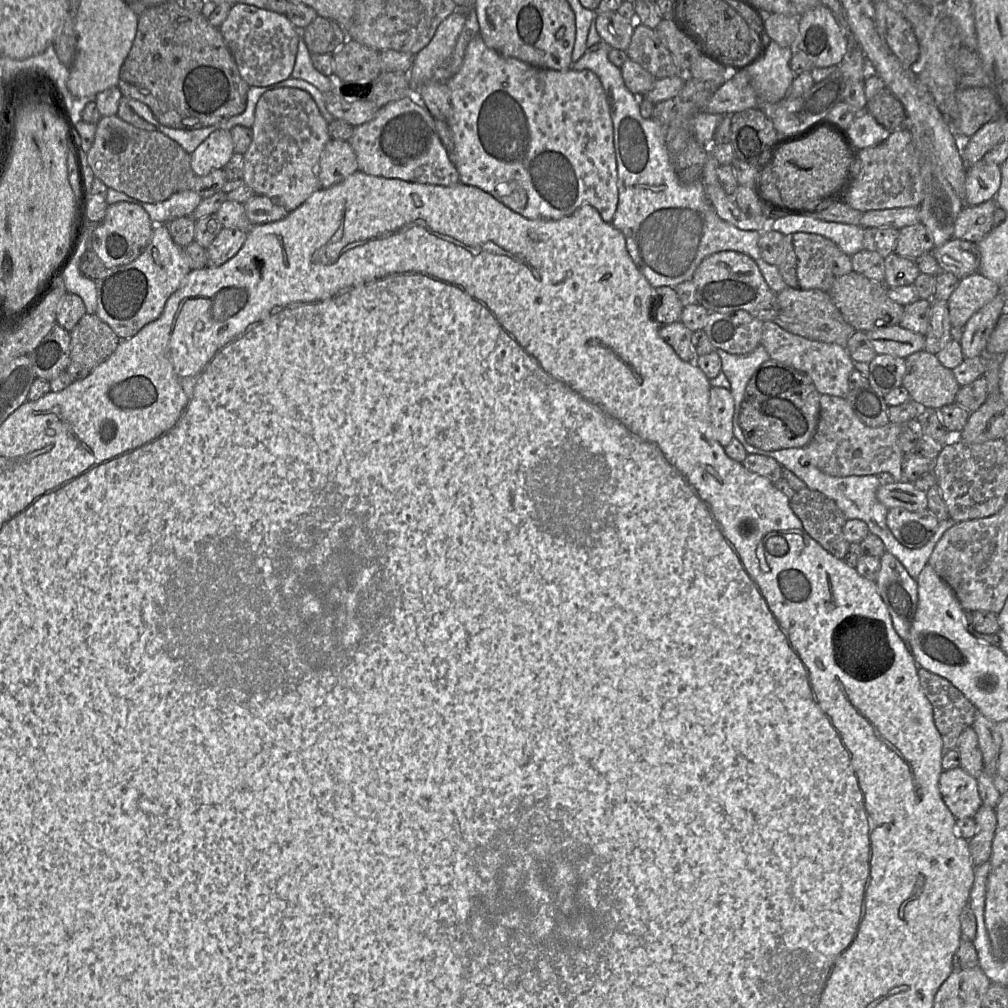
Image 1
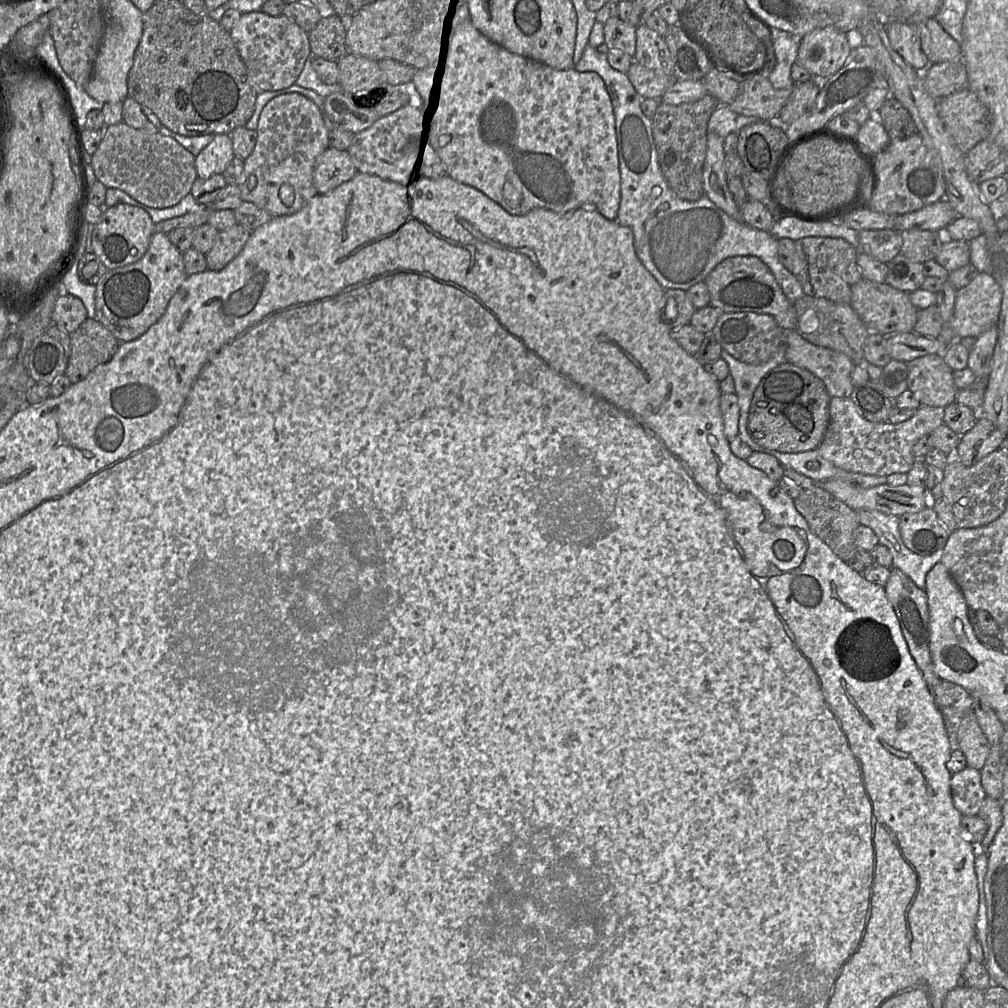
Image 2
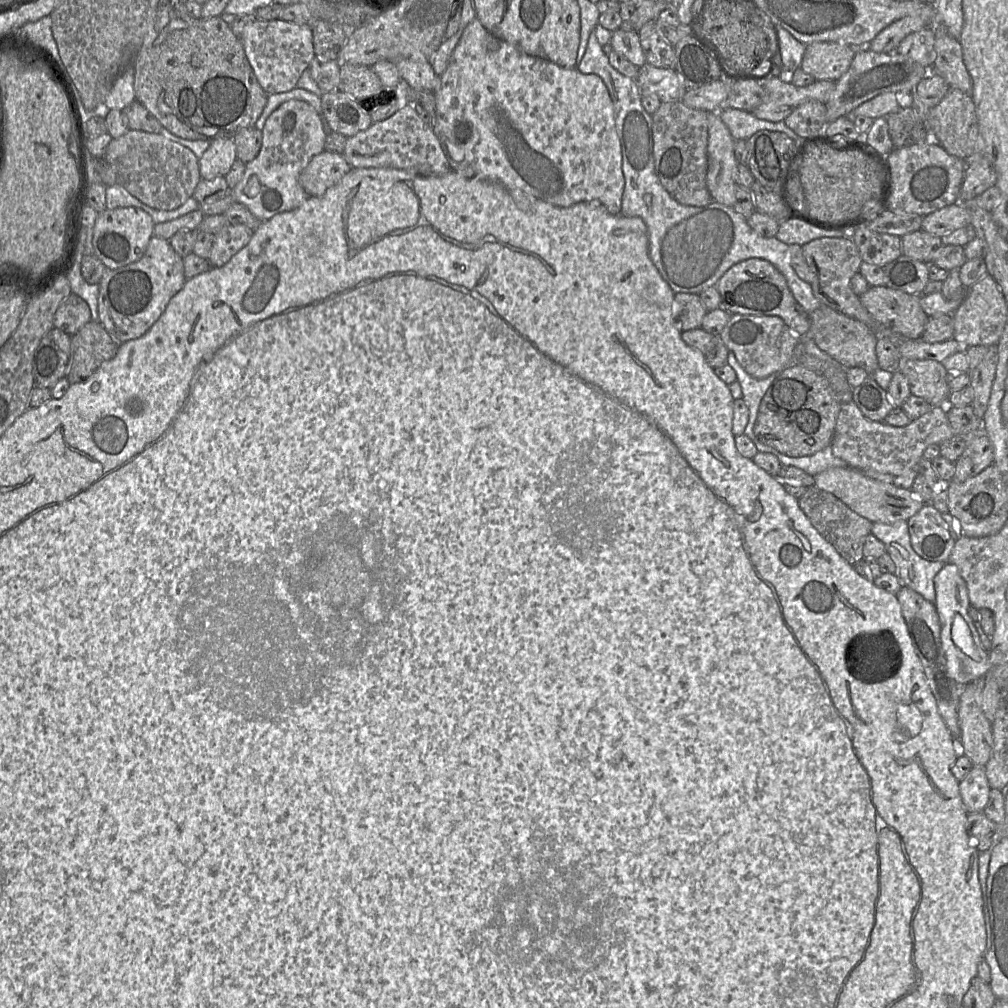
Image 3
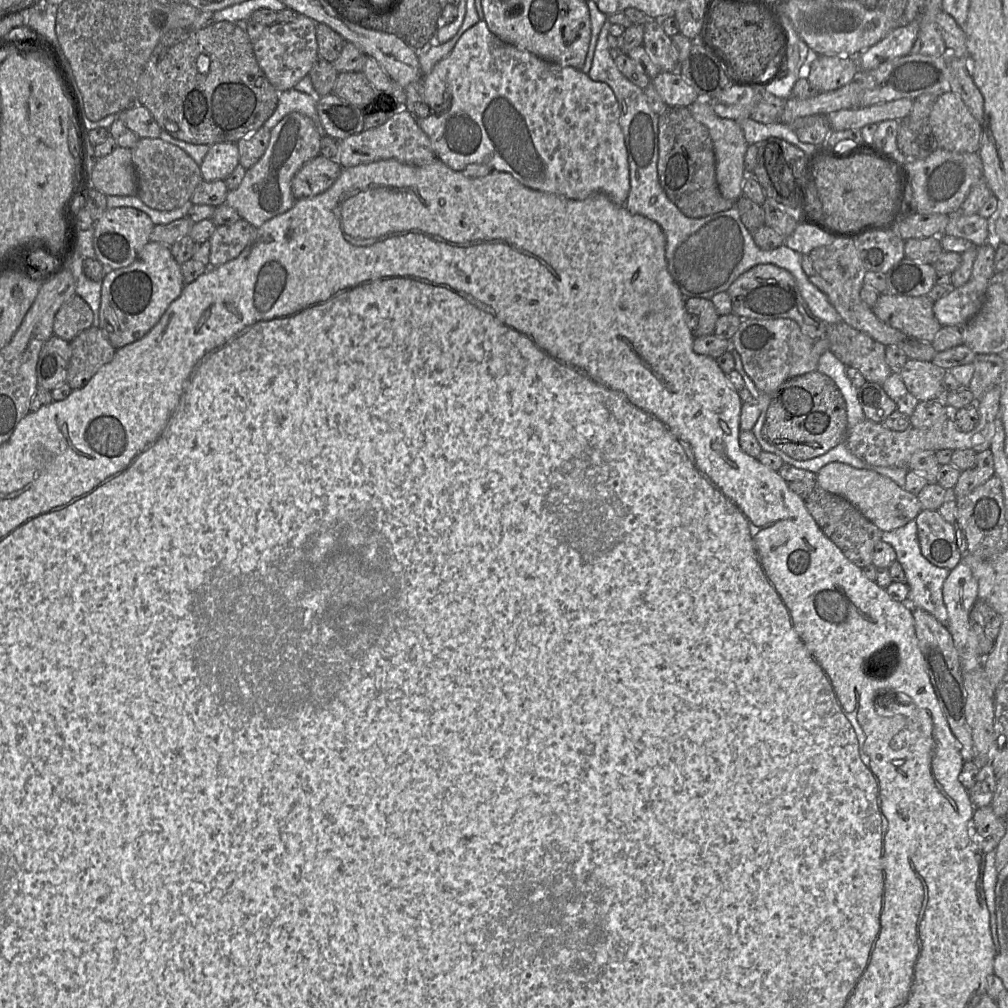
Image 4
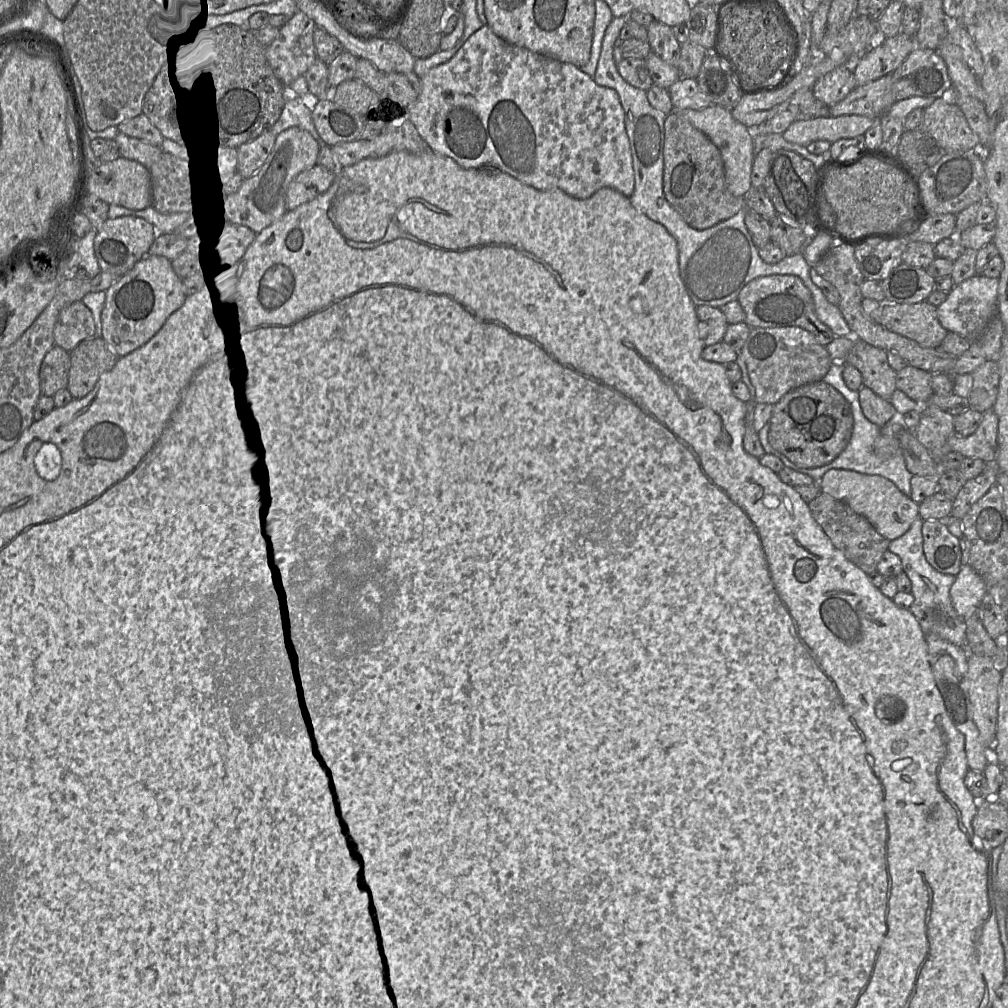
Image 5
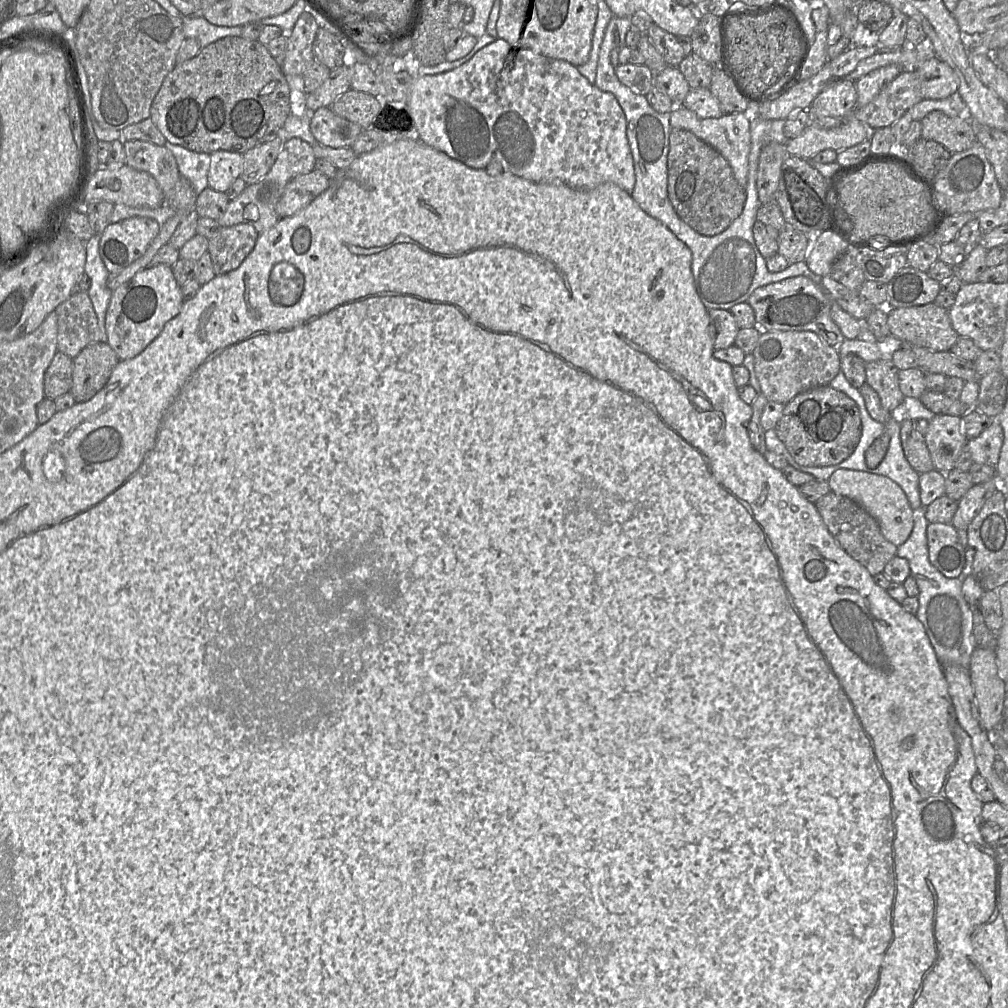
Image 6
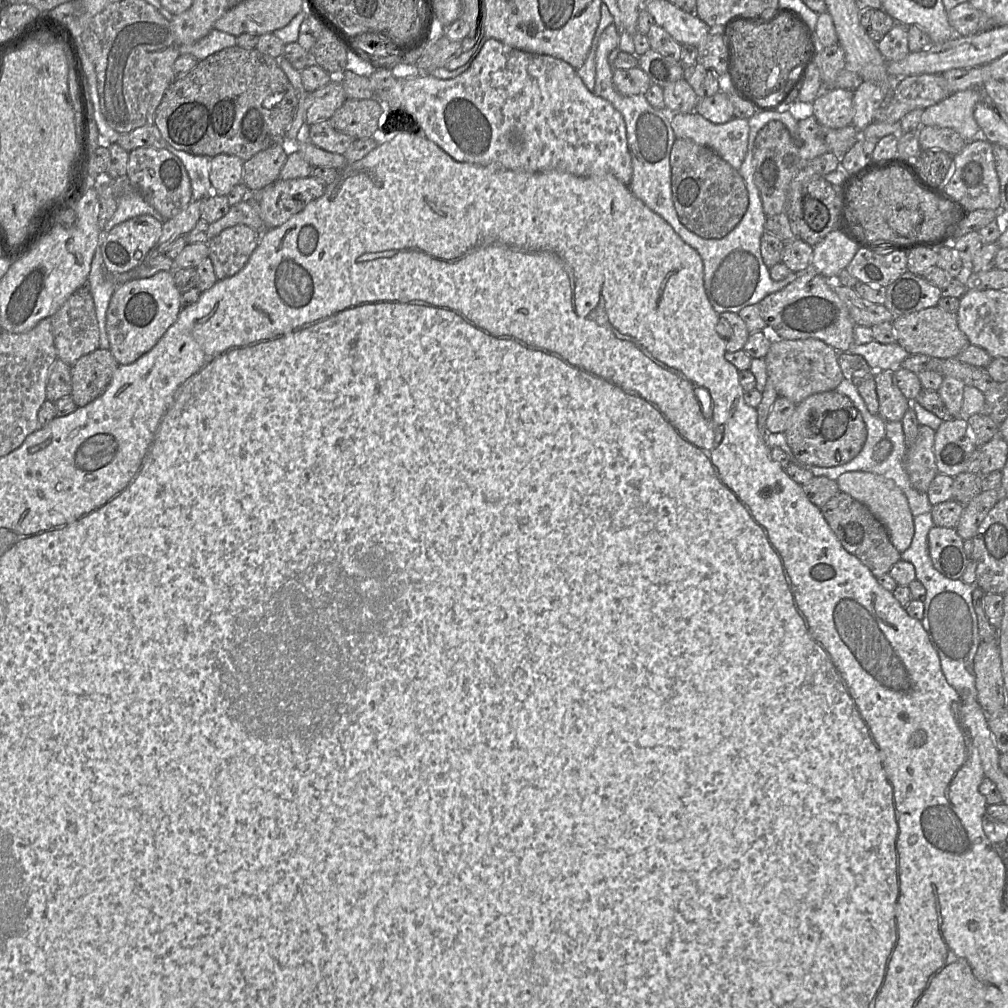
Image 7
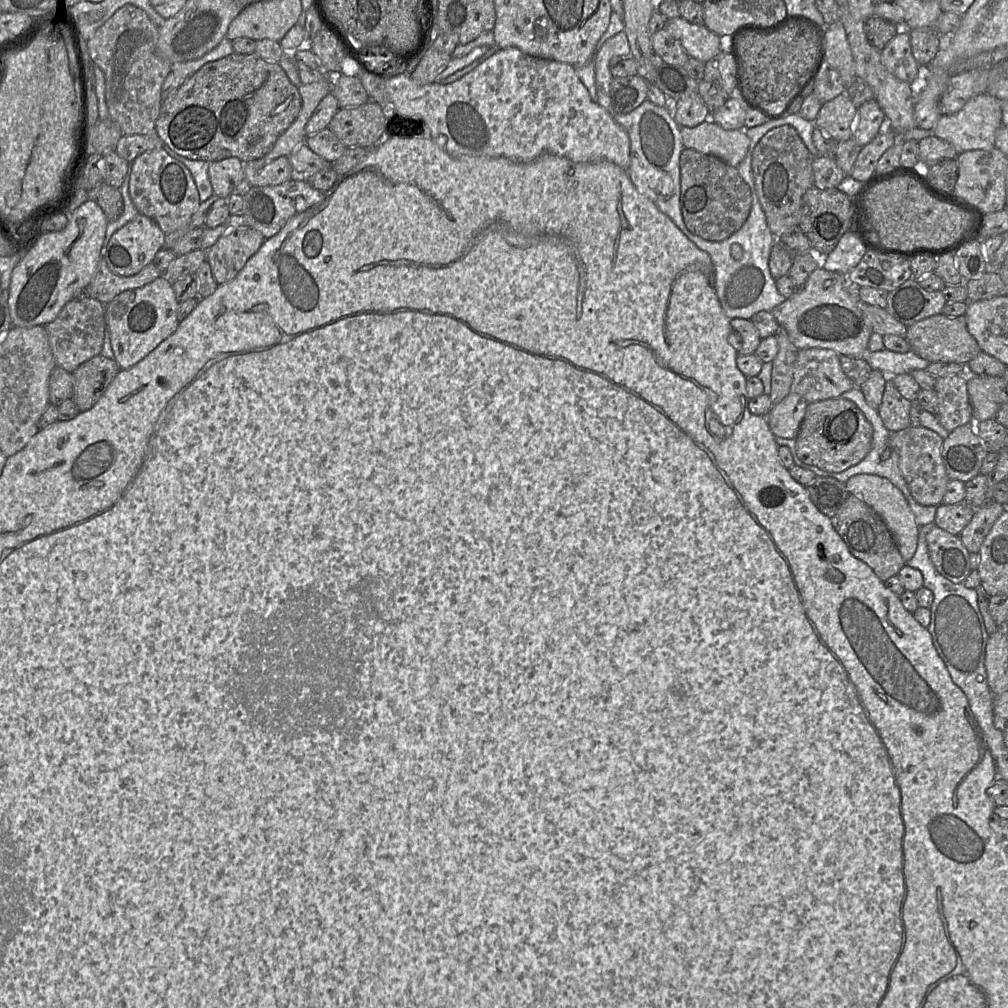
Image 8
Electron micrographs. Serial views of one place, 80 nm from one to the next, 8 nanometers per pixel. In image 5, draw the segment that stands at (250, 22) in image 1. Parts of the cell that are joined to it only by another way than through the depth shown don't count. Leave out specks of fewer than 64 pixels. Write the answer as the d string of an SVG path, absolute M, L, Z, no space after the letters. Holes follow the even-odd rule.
M297 11L279 29L279 34L265 47L265 56L276 77L285 87L304 76L317 59L314 46L315 23Z

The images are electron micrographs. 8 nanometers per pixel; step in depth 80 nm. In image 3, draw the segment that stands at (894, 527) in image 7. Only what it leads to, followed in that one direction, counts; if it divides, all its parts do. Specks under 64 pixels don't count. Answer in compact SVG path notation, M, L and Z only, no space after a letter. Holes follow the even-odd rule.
M828 468L815 475L814 479L815 486L832 493L852 511L868 519L871 523L894 523L899 520L907 521L924 506L924 502L919 499L913 490L876 481L846 468Z

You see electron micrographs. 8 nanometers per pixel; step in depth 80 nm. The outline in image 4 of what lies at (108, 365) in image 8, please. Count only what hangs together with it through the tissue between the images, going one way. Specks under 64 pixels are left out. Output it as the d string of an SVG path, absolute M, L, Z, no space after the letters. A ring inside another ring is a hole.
M96 326L79 333L70 344L71 359L66 382L72 390L84 387L116 352L102 329Z

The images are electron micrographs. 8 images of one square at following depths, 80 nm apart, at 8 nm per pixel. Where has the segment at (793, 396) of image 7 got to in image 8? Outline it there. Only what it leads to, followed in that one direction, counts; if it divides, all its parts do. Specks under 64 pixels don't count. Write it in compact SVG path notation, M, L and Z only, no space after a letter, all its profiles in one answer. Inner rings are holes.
M798 350L791 392L799 394L809 404L840 397L854 387L854 383L841 369L839 355L833 350Z

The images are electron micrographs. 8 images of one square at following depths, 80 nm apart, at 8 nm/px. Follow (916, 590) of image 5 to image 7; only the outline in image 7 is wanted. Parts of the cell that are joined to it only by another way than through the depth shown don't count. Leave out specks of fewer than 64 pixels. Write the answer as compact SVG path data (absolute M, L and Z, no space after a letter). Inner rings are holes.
M920 514L913 520L914 536L909 548L901 553L901 559L914 566L916 579L926 589L923 601L924 616L921 623L939 656L941 669L948 683L957 691L962 701L975 702L977 689L974 658L982 641L973 605L973 586L964 583L961 579L946 578L934 568L928 546L928 533L934 526L931 514Z

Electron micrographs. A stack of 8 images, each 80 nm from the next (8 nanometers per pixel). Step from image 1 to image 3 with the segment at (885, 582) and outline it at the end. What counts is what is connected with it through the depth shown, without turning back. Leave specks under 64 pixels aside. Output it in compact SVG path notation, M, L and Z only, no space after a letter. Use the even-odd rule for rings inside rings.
M902 586L896 594L907 624L915 651L921 661L927 682L937 702L938 711L956 742L960 737L959 704L963 686L951 678L941 642L941 623L934 604L913 589Z

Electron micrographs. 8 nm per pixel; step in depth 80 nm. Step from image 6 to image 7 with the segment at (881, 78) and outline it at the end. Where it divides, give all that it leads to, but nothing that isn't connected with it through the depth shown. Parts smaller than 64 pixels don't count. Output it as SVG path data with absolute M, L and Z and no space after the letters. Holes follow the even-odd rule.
M863 81L854 91L854 117L852 125L858 132L862 132L874 121L875 111L884 99L879 86Z

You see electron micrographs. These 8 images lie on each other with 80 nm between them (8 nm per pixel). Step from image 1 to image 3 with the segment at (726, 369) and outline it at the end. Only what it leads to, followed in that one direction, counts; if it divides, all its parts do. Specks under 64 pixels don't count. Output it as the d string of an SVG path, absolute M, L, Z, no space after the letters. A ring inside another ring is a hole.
M732 352L728 354L727 364L731 366L736 373L736 381L740 384L743 393L742 399L749 409L749 420L744 430L744 435L748 436L754 442L759 452L776 452L775 448L758 441L754 434L759 406L765 392L774 380L774 374L764 379L754 378L744 370Z

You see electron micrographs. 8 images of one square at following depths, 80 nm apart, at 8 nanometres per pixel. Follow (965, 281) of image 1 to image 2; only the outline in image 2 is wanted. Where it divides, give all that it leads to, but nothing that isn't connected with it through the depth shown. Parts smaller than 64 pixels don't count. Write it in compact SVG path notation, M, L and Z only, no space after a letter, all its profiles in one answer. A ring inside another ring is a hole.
M978 273L969 284L957 290L952 329L962 338L978 337L998 322L1002 290L989 273Z

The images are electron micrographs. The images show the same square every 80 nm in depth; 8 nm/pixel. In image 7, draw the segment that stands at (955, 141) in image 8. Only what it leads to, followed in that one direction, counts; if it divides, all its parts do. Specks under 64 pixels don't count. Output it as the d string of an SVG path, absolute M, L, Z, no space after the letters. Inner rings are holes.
M978 89L957 91L923 110L921 124L951 128L970 143L980 138L981 130L974 118L974 109L981 100Z

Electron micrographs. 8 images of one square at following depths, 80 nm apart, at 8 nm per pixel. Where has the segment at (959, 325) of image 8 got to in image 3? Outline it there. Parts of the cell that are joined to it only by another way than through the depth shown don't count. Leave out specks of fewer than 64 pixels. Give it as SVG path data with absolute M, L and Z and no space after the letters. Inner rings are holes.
M884 285L870 286L859 299L881 326L904 338L921 338L929 316L921 307L920 295Z

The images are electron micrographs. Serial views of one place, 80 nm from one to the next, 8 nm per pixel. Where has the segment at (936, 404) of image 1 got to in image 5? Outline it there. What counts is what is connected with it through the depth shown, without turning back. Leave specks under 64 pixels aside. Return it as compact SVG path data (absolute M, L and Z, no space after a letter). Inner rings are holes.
M908 365L897 372L896 387L907 394L912 400L918 403L927 403L934 394L932 377L932 373Z

